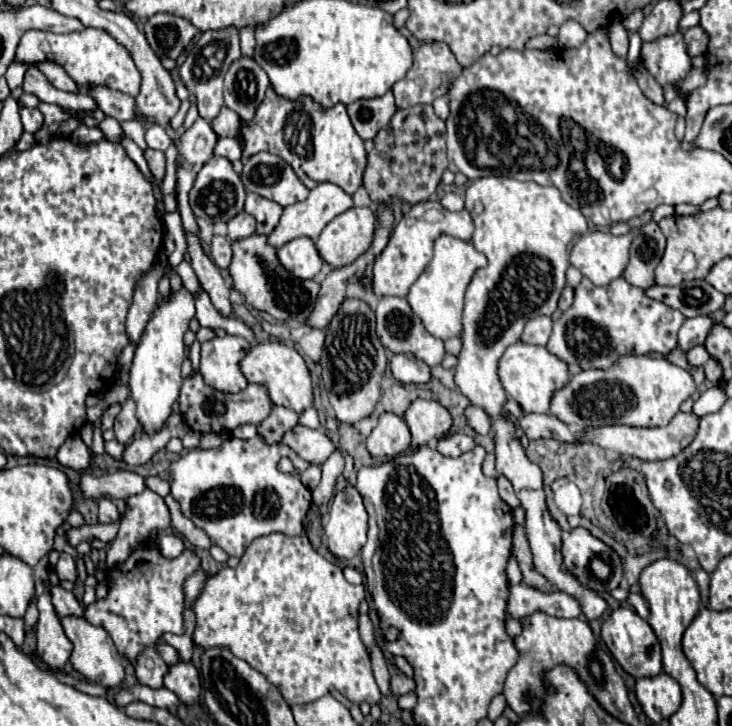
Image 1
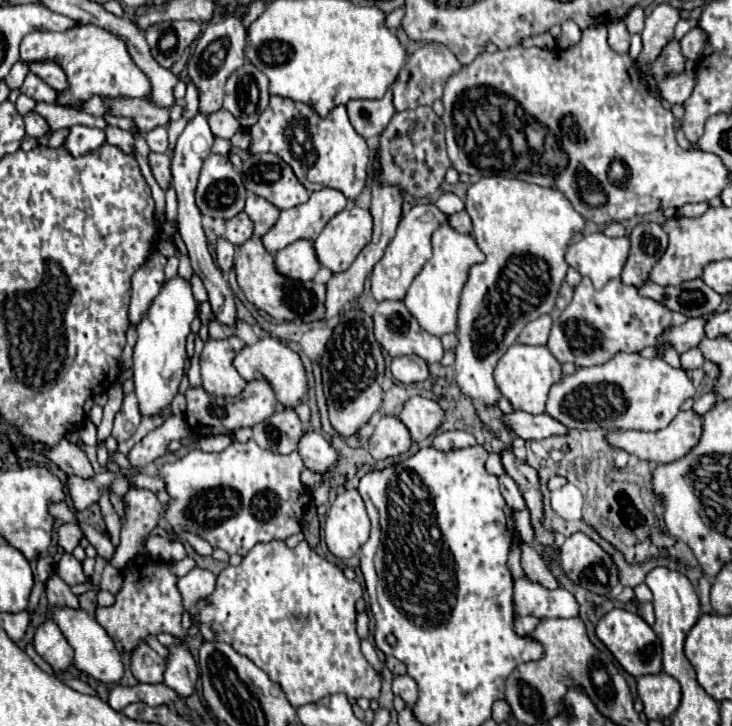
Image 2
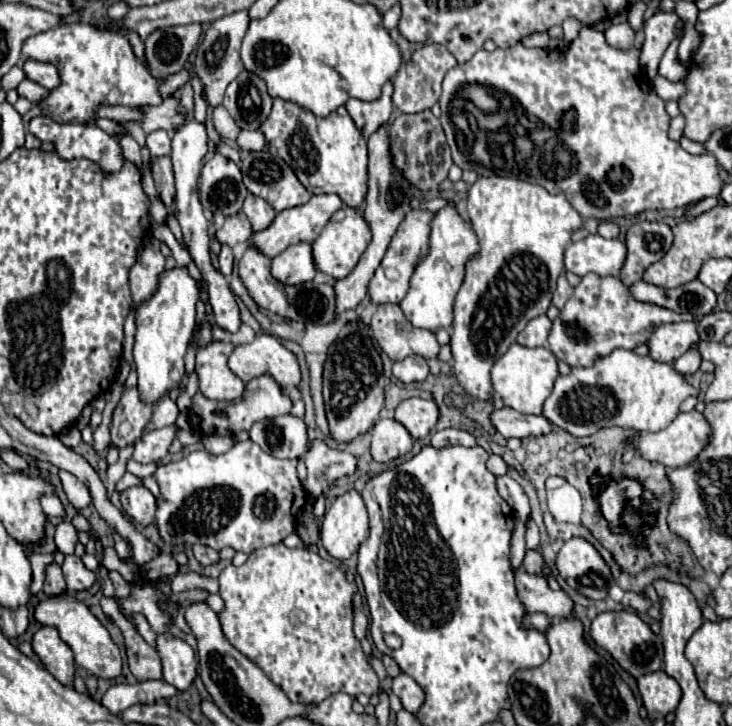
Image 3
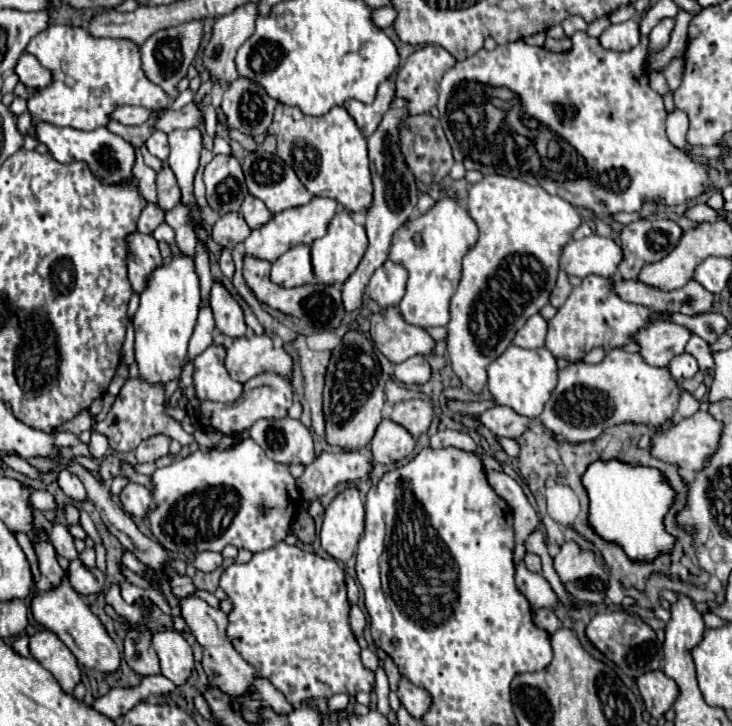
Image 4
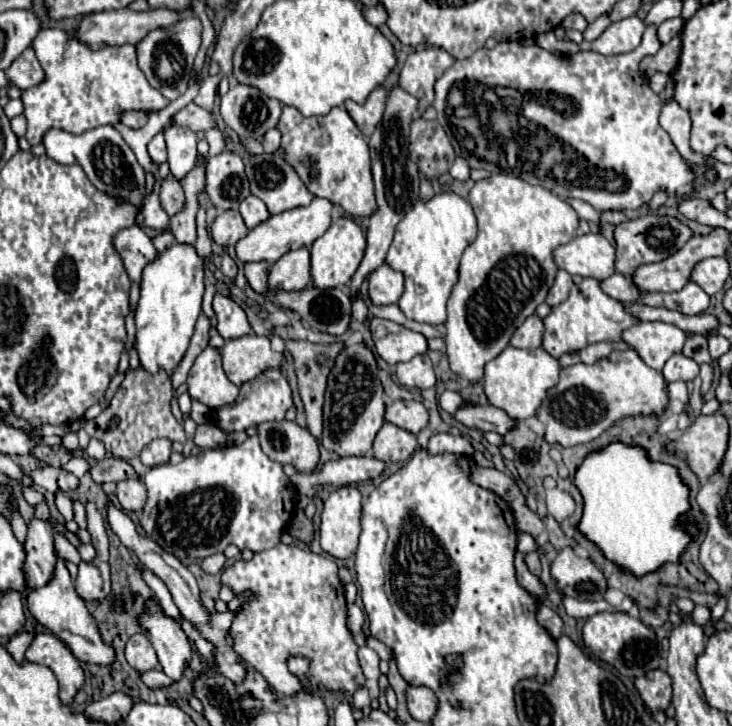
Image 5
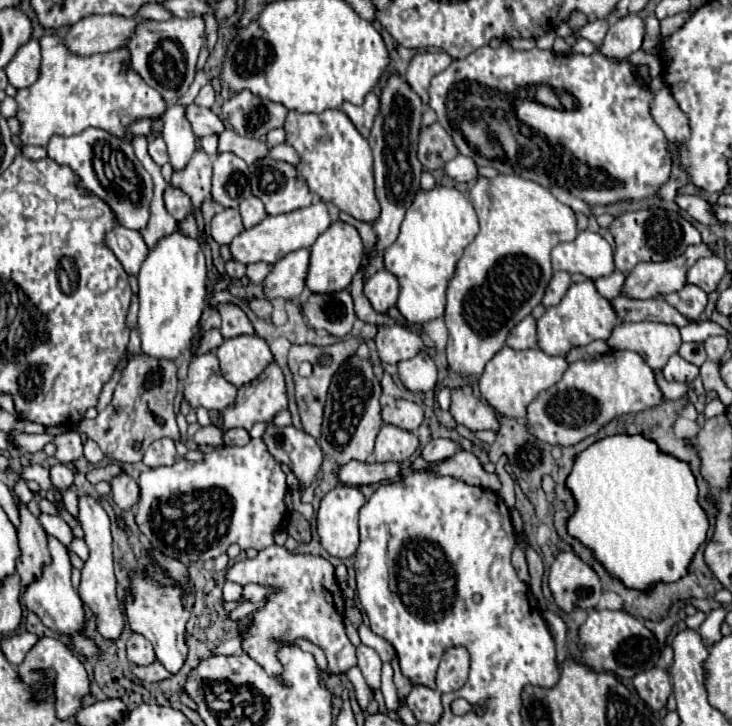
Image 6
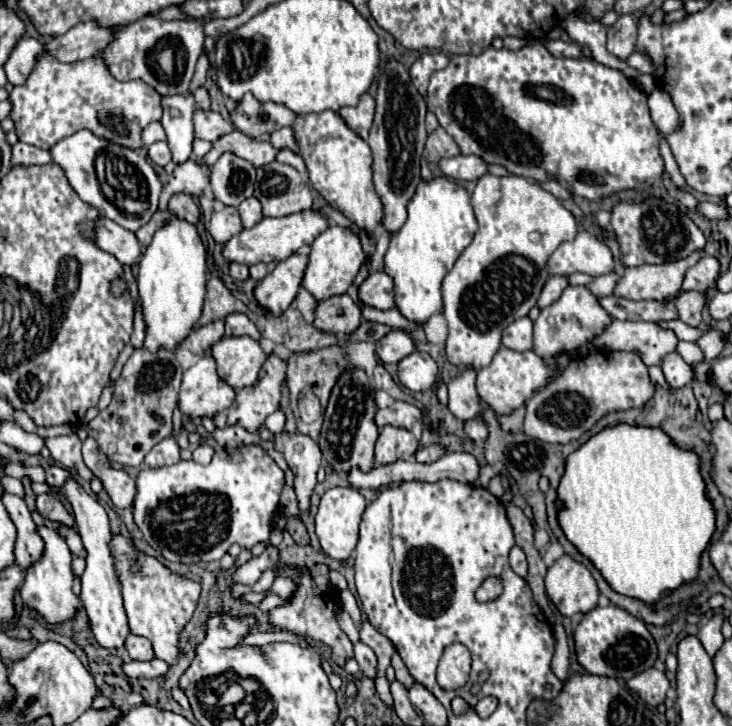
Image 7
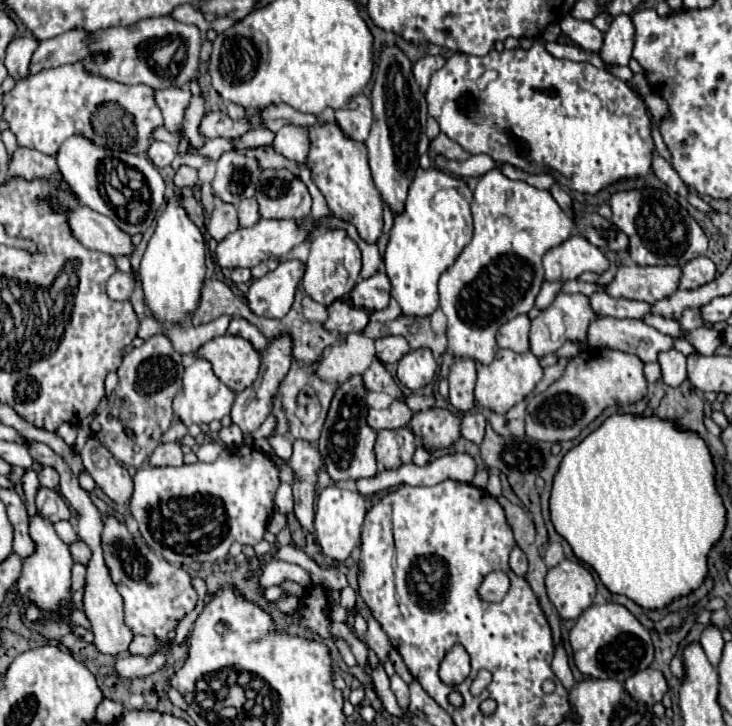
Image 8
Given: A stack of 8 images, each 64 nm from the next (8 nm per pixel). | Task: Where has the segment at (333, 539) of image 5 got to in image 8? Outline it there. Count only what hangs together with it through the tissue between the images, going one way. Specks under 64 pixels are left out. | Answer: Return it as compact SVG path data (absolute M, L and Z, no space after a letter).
M328 486L320 492L316 502L316 536L318 536L322 552L328 558L346 560L352 554L354 546L360 542L366 512L368 512L366 500L356 490Z

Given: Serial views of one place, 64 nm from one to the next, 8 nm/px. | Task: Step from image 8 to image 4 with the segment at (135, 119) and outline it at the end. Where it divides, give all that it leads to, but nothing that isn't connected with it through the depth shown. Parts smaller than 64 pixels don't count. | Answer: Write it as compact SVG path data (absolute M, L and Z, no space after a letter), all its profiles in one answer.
M54 24L36 34L26 50L52 74L50 86L28 98L28 112L32 116L28 136L32 138L36 138L36 126L40 122L70 126L76 130L94 130L106 126L110 122L110 114L118 106L134 104L154 110L170 104L168 94L144 76L138 46L130 40L92 38L84 28Z

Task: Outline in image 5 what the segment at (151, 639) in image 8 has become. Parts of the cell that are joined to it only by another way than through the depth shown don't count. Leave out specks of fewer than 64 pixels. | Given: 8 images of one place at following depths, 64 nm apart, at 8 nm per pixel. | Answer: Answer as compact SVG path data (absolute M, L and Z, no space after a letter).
M134 634L128 640L128 644L126 644L126 660L138 672L146 672L146 670L152 670L152 668L158 666L156 652L154 652L152 644L148 642L148 638L144 634Z

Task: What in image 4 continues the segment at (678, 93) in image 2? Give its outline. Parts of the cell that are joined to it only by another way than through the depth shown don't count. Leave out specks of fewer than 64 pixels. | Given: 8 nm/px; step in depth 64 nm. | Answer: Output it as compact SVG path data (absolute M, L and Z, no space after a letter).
M654 72L654 74L650 74L650 88L652 88L652 90L656 90L660 96L664 96L664 94L668 92L666 80L664 80L664 76L662 76L660 72Z

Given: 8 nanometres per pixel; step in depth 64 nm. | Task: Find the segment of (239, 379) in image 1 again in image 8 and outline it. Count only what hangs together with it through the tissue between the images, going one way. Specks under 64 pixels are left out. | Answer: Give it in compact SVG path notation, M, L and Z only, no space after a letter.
M196 360L190 368L184 370L182 386L174 398L174 414L180 418L184 426L192 424L210 424L212 420L222 420L226 414L230 414L230 408L234 404L234 392L226 388L212 372L212 366L206 360Z

